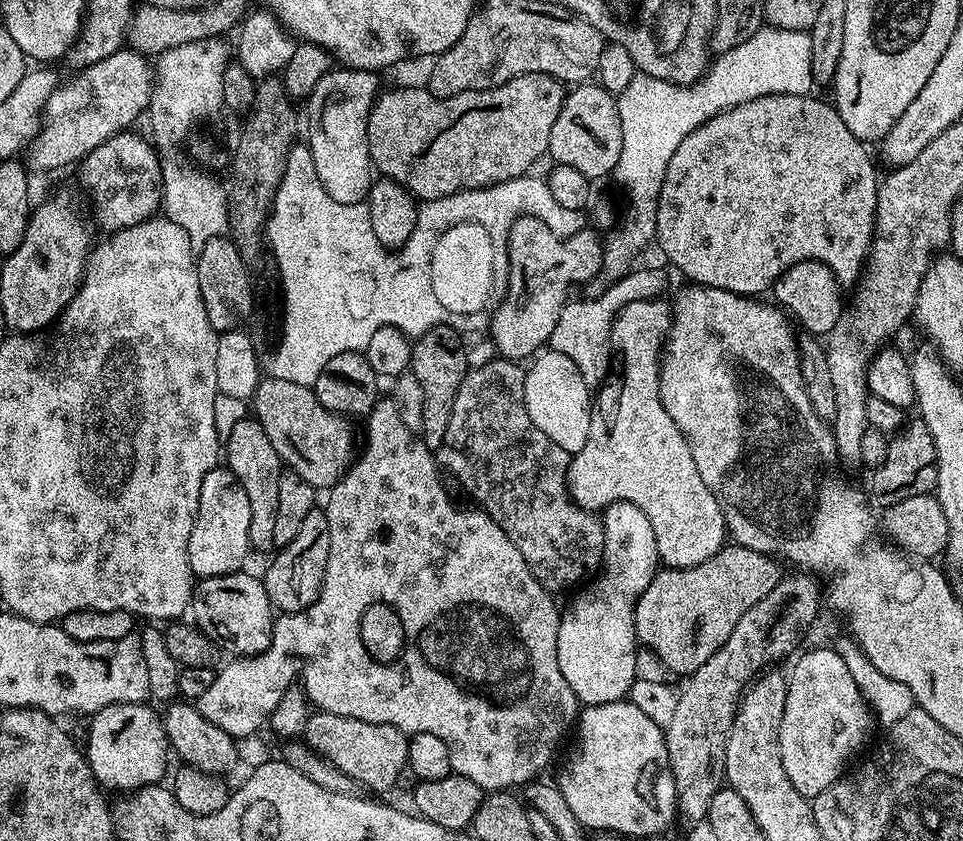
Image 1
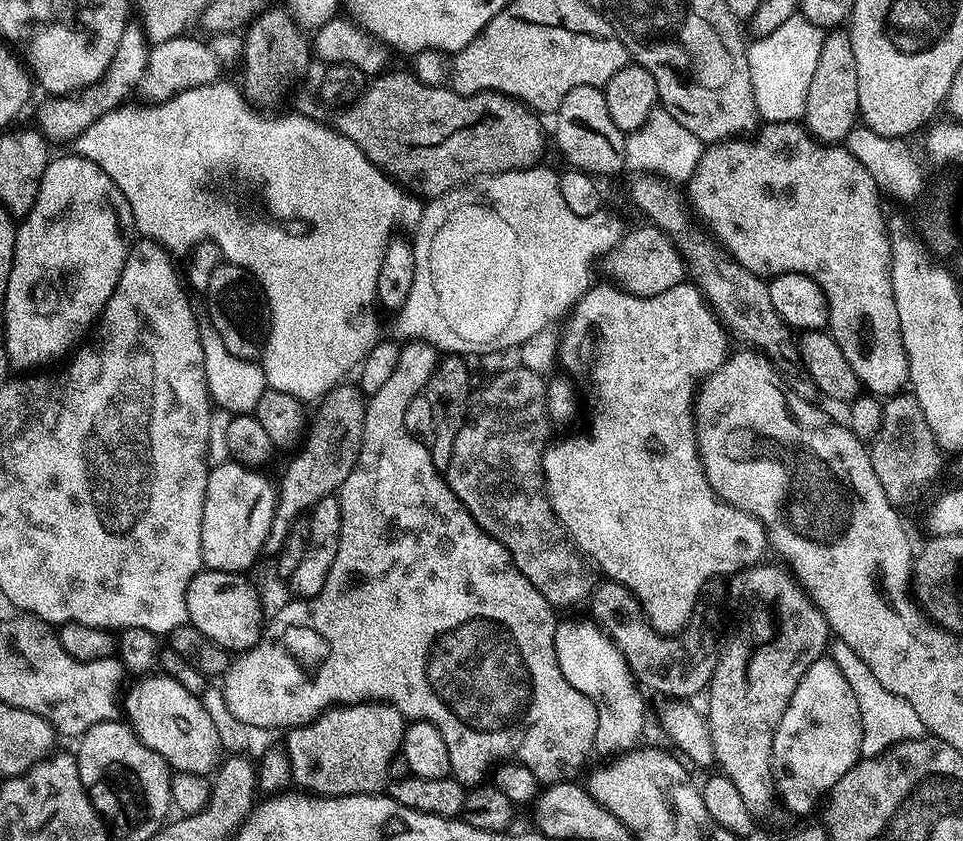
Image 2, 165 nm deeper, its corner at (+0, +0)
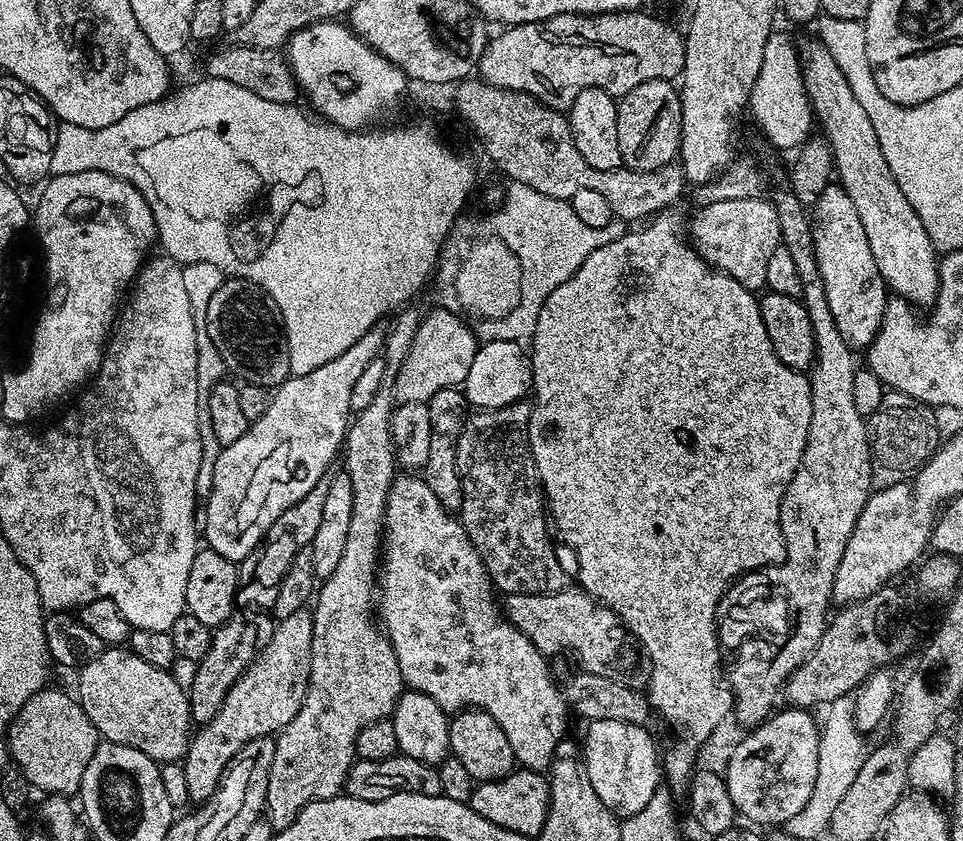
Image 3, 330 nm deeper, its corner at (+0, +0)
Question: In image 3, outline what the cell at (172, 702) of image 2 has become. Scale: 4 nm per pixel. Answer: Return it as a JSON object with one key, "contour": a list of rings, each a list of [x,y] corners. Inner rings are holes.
{"contour":[[[108,646],[100,657],[79,669],[80,677],[76,680],[75,695],[80,701],[86,718],[96,727],[97,733],[107,743],[130,746],[142,750],[151,760],[157,762],[176,762],[188,751],[190,737],[194,732],[192,707],[188,704],[188,693],[178,686],[167,668],[159,668],[142,658],[138,658],[127,647]]]}

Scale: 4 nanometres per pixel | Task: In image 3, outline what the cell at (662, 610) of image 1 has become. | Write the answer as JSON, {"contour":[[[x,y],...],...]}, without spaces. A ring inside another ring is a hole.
{"contour":[[[569,586],[561,592],[541,596],[509,595],[505,600],[508,601],[503,601],[502,611],[506,619],[519,632],[526,634],[526,638],[530,638],[537,650],[546,658],[553,658],[552,656],[558,655],[559,652],[566,651],[569,644],[577,662],[581,664],[579,667],[590,674],[602,672],[600,659],[603,658],[604,652],[624,668],[632,668],[636,664],[637,649],[635,647],[632,649],[628,645],[630,633],[620,617],[579,587]]]}

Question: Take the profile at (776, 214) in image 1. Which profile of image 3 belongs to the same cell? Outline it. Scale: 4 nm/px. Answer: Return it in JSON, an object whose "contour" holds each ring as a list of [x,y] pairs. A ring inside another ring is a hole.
{"contour":[[[829,186],[822,190],[811,209],[810,223],[818,274],[822,274],[822,286],[826,290],[826,302],[830,302],[830,314],[834,314],[834,326],[838,326],[838,334],[842,334],[853,350],[867,349],[878,334],[890,296],[874,262],[874,254],[870,254],[862,218],[858,218],[858,210],[854,210],[854,202],[850,202],[844,188]]]}

